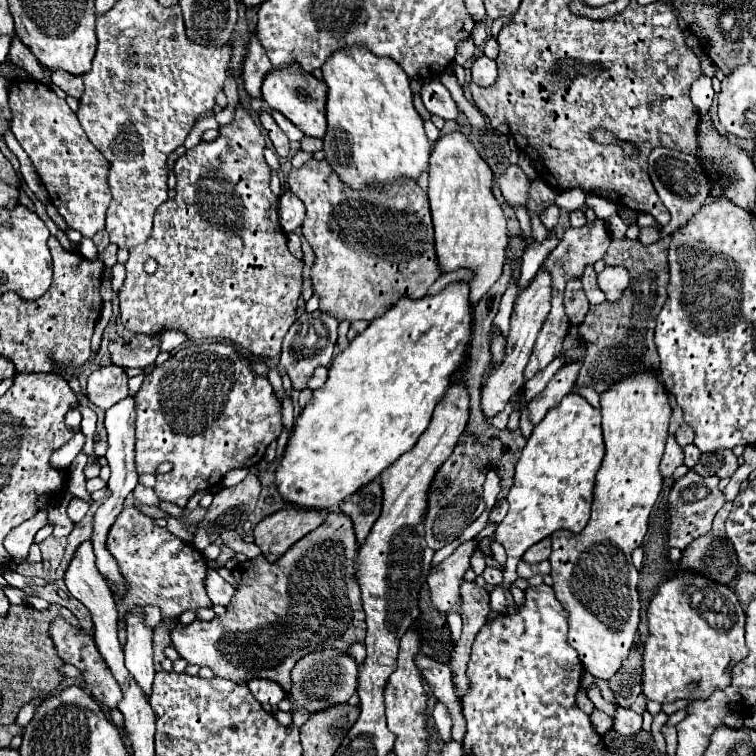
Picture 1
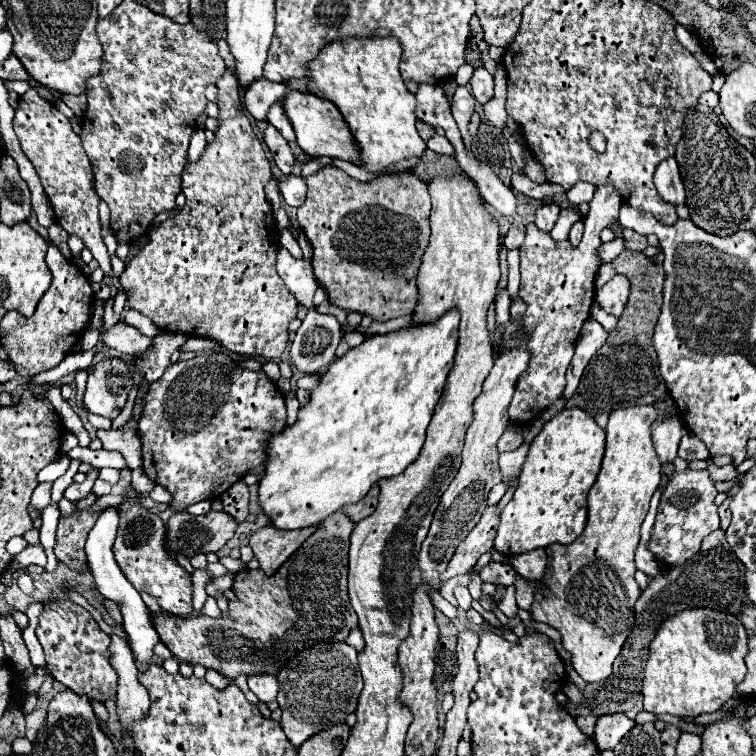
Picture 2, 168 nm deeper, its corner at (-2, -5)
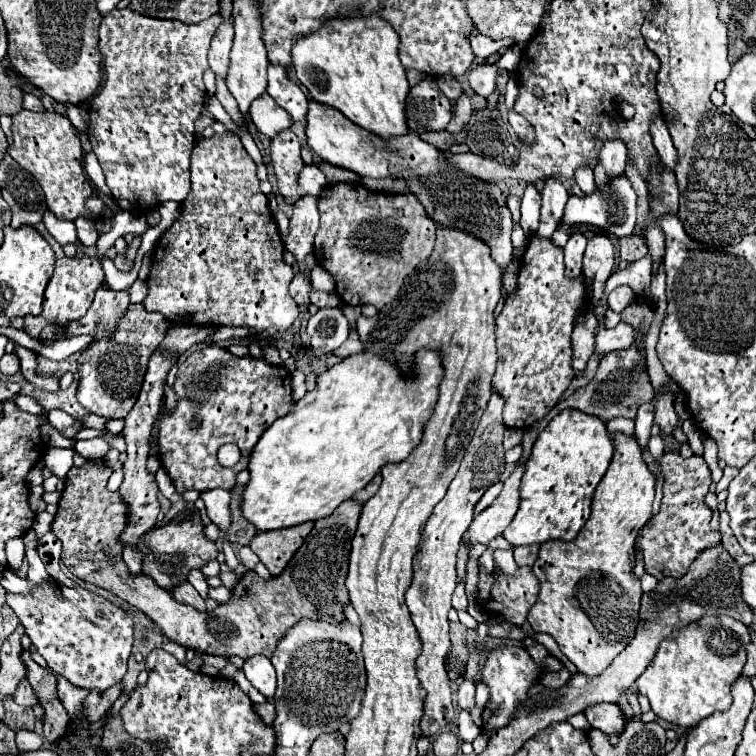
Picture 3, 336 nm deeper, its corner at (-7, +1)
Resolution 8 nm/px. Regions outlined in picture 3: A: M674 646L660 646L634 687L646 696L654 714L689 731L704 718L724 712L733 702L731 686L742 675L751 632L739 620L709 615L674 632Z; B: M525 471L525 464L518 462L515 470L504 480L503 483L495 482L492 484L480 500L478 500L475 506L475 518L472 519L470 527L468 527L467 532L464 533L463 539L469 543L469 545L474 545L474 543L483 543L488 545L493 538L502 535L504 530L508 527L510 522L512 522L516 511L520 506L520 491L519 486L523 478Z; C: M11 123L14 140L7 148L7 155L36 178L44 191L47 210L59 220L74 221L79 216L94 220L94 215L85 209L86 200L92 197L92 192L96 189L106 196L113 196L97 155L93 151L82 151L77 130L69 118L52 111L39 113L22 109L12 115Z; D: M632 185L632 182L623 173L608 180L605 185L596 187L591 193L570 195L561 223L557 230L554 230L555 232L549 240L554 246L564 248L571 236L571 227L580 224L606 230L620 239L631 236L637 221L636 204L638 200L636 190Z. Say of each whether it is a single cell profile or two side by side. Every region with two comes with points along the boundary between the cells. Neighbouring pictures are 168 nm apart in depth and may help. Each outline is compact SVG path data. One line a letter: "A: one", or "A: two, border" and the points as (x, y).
A: one
B: two, border (503, 483), (493, 501), (476, 514)
C: two, border (85, 153), (81, 159), (83, 170), (95, 188)
D: one

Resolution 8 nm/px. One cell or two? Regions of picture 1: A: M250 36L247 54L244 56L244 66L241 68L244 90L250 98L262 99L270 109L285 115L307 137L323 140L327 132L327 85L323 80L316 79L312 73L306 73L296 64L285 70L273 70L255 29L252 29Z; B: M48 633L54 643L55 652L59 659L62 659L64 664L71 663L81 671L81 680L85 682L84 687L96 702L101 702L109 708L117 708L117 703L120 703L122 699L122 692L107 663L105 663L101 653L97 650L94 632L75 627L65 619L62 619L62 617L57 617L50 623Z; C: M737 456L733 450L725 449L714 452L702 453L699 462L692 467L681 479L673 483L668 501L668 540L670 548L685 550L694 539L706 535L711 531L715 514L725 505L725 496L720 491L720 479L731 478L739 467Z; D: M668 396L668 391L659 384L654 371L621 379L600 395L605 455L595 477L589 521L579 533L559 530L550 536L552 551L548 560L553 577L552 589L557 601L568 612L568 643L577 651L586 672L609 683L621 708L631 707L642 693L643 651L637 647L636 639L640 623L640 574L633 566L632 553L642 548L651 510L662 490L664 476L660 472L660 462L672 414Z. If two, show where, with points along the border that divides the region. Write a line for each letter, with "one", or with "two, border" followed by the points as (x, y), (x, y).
A: two, border (273, 71), (262, 80), (262, 98)
B: one
C: two, border (692, 467), (698, 474), (703, 476), (714, 474), (719, 479)
D: two, border (636, 639), (620, 667), (612, 677), (606, 680)

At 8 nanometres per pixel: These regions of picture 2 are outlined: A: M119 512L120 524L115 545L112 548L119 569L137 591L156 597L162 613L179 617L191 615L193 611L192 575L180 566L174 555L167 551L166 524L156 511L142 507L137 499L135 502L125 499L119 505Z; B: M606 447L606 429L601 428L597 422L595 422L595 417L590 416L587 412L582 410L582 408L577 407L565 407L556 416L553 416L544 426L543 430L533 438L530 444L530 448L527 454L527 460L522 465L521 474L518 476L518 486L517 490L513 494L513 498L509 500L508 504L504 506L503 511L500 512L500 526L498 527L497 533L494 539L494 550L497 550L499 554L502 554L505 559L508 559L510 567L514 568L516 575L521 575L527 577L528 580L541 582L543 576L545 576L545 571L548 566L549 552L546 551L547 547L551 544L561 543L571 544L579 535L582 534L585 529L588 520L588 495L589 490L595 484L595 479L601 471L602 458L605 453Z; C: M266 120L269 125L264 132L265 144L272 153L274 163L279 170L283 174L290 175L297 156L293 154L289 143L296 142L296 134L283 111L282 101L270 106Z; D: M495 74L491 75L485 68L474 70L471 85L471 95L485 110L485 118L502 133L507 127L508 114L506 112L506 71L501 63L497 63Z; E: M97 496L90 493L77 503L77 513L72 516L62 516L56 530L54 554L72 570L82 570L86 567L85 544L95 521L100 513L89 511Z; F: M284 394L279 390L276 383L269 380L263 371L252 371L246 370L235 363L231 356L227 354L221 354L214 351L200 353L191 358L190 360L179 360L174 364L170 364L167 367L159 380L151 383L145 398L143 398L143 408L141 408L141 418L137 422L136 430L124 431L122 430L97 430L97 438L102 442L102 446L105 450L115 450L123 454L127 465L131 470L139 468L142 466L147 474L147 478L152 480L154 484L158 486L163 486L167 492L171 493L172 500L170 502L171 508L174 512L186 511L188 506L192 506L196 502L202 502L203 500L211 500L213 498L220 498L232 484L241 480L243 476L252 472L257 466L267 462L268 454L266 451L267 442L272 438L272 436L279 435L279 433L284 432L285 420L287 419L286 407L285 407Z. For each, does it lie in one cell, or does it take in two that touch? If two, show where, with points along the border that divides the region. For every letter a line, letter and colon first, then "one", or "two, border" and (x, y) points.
A: one
B: two, border (545, 549), (536, 547), (519, 555), (511, 556), (508, 559)
C: two, border (269, 123), (279, 133), (288, 143)
D: two, border (492, 75), (493, 94), (484, 105)
E: one
F: two, border (136, 430), (140, 441), (142, 465)

